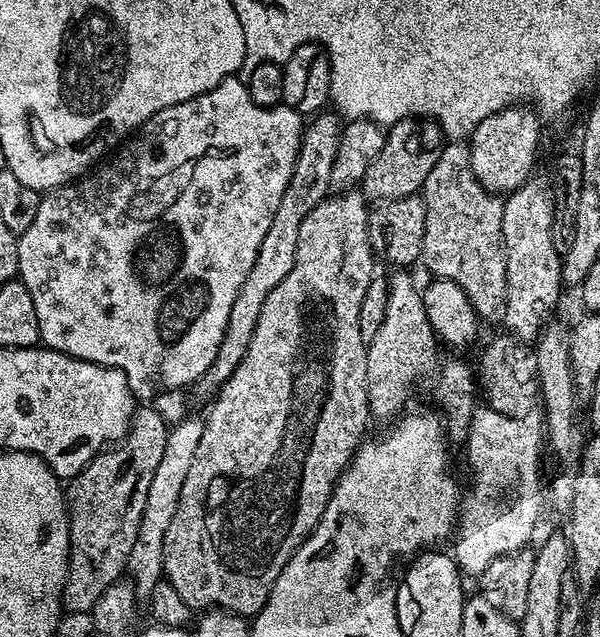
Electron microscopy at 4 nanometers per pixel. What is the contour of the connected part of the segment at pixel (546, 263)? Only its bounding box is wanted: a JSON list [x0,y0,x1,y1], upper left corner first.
[502,176,562,340]

